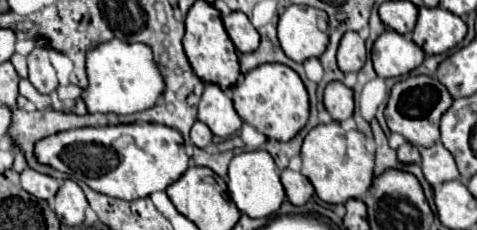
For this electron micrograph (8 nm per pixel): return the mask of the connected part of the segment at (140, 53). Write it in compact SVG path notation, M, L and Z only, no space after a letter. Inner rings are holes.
M111 39L95 45L93 49L87 51L87 79L89 85L83 89L83 101L87 105L87 113L115 113L115 115L131 115L139 111L151 109L157 99L165 91L165 79L153 59L153 51L145 43L127 43L123 39Z

